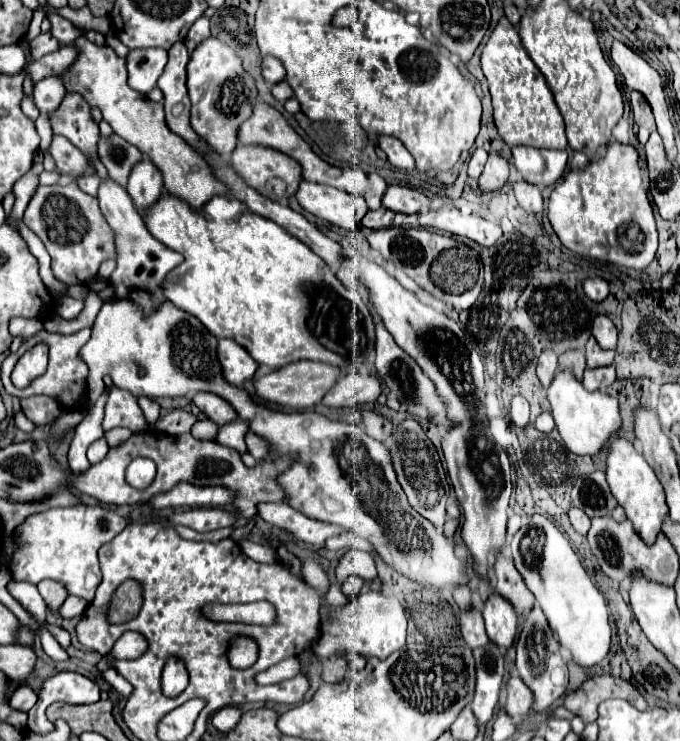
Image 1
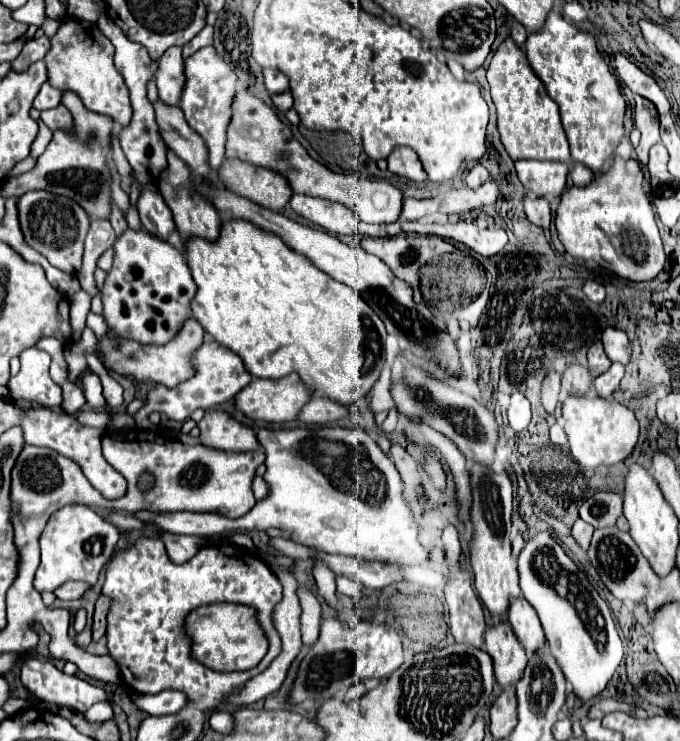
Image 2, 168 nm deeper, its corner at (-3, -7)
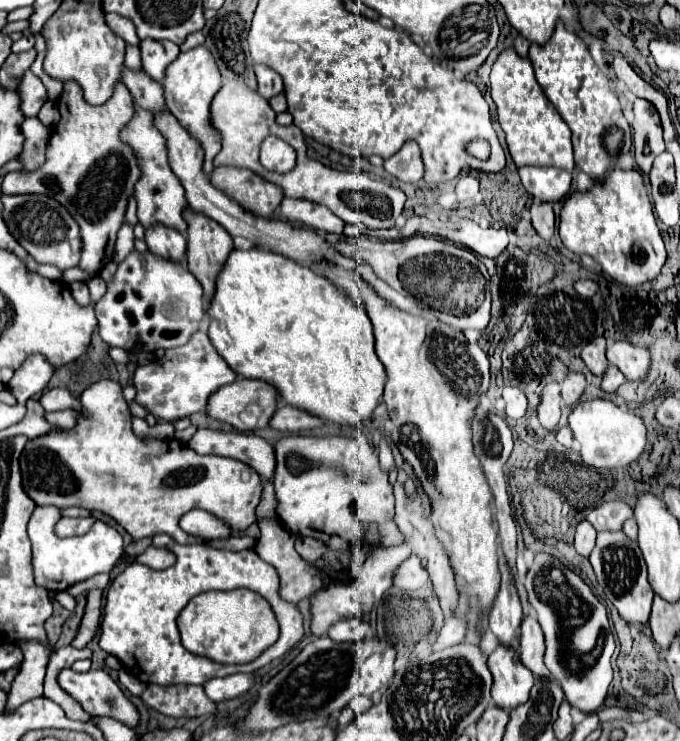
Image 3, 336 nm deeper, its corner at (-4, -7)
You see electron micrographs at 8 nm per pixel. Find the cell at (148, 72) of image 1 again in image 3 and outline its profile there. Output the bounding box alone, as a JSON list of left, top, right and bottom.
[122,108,188,236]

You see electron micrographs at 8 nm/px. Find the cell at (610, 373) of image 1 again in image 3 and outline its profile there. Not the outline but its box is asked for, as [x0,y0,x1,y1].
[602,366,626,392]

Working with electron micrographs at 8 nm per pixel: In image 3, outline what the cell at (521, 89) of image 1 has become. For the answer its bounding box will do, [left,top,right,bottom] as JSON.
[490,48,574,170]

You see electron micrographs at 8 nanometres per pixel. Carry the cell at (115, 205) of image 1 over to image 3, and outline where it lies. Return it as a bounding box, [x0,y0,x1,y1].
[94,252,204,352]

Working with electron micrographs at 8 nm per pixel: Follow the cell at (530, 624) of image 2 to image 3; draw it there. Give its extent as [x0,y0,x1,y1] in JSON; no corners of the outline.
[520,616,550,678]

